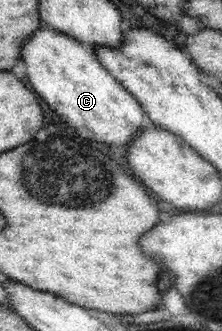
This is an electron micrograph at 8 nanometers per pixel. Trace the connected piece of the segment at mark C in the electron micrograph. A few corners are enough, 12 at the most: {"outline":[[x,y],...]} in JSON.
{"outline":[[47,27],[27,79],[79,137],[121,147],[151,124],[89,43]]}

